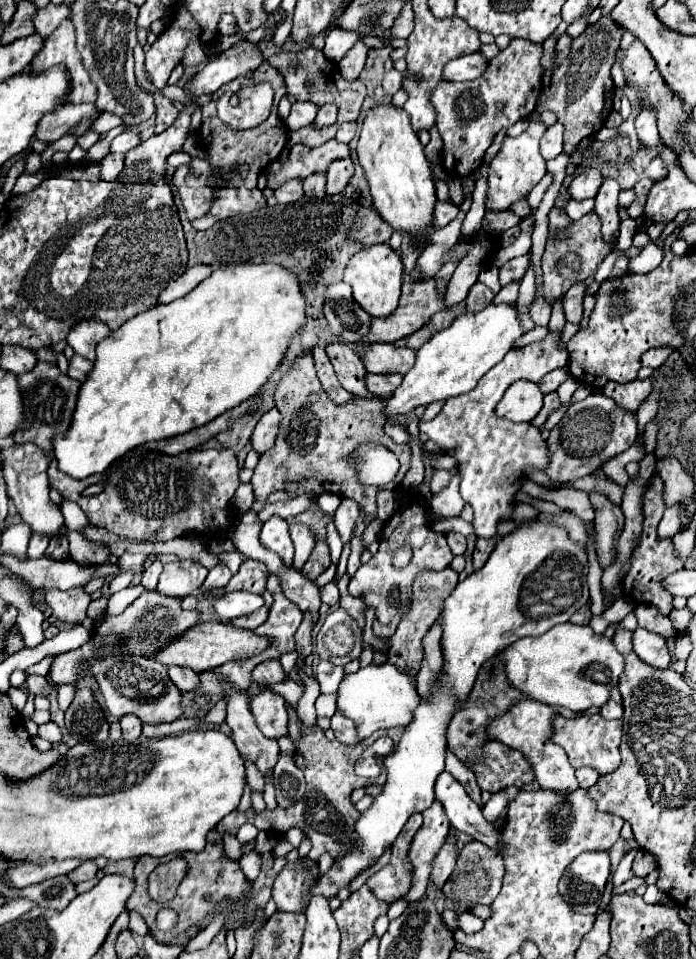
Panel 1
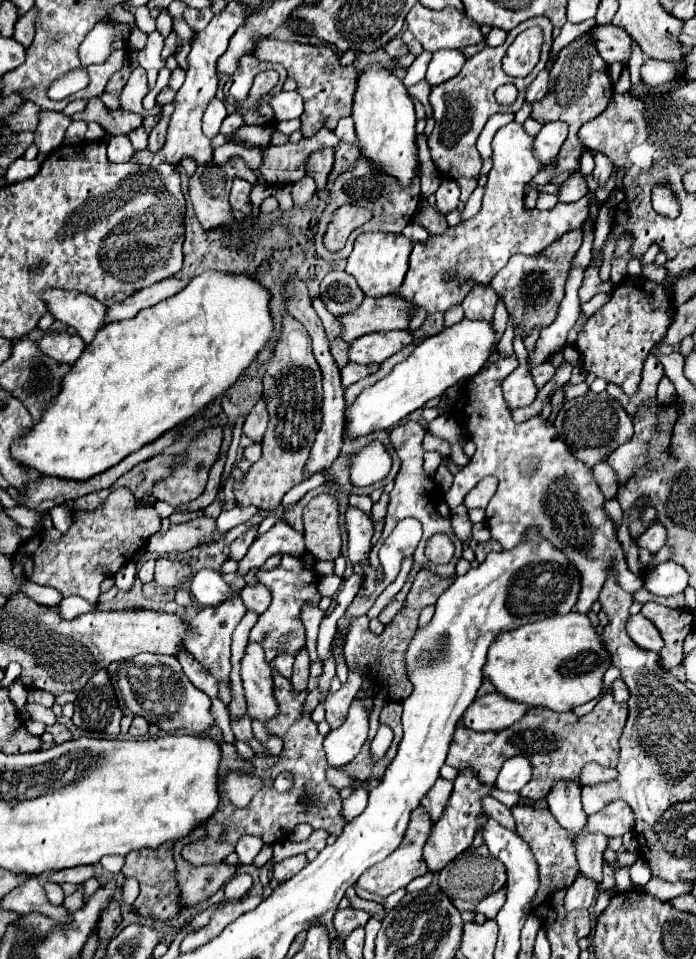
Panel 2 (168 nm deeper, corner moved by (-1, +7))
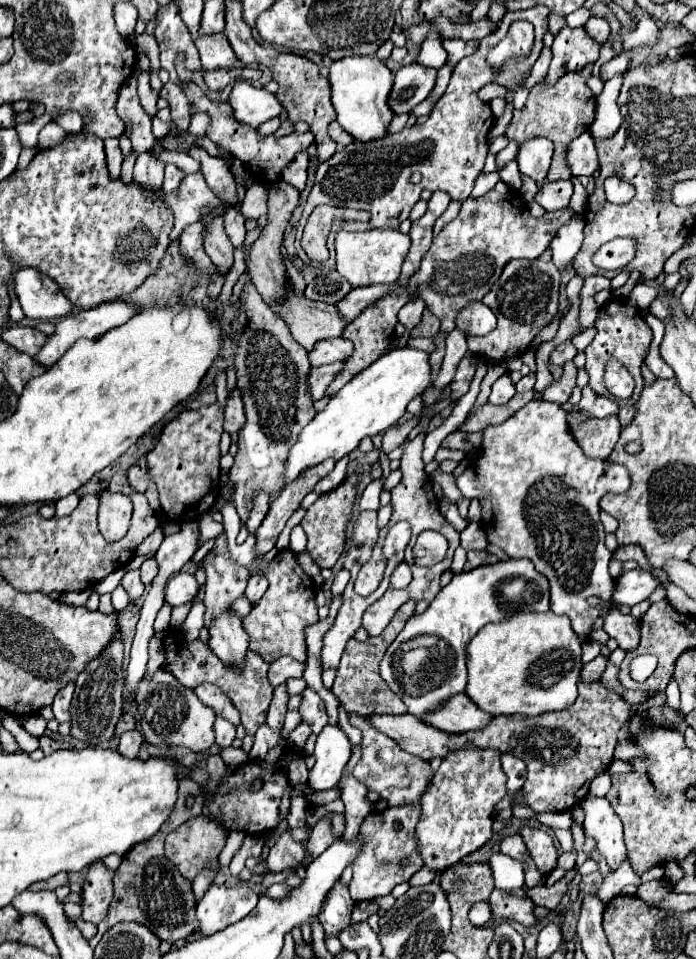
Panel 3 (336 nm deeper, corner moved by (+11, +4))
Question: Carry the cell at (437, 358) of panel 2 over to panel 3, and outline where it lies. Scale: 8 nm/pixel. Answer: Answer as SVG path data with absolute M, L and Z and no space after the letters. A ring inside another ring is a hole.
M402 347L382 355L370 367L360 371L352 381L348 381L336 395L332 395L330 403L322 411L318 411L316 417L302 429L296 445L288 455L286 483L296 479L304 469L314 467L328 457L340 461L350 451L354 451L366 435L374 437L394 427L398 419L406 413L406 405L416 395L422 395L430 385L430 353Z

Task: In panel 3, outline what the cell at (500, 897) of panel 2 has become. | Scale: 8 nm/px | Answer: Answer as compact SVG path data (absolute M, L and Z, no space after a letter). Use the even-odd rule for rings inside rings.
M494 889L488 899L488 905L492 909L492 915L498 919L514 919L522 925L534 925L534 904L524 891L504 893Z

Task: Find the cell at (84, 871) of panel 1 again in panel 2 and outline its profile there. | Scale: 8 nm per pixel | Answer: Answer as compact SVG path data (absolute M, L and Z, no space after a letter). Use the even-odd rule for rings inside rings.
M66 868L64 872L50 872L48 876L44 876L44 880L48 882L58 882L58 884L64 884L64 882L74 882L74 884L82 884L86 882L88 878L94 876L94 868Z

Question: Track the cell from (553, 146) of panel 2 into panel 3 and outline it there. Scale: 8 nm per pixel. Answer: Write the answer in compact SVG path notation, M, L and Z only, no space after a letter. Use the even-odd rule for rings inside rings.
M544 137L528 139L528 143L522 143L518 147L518 155L516 155L520 173L534 179L538 185L542 185L546 181L546 175L550 169L552 151L554 151L552 141L544 139Z

